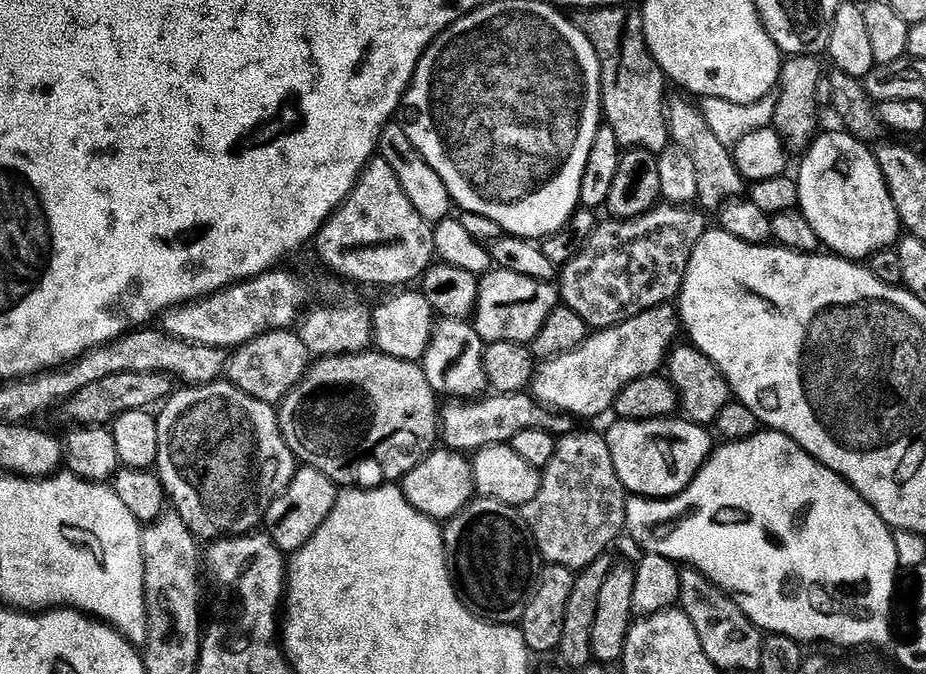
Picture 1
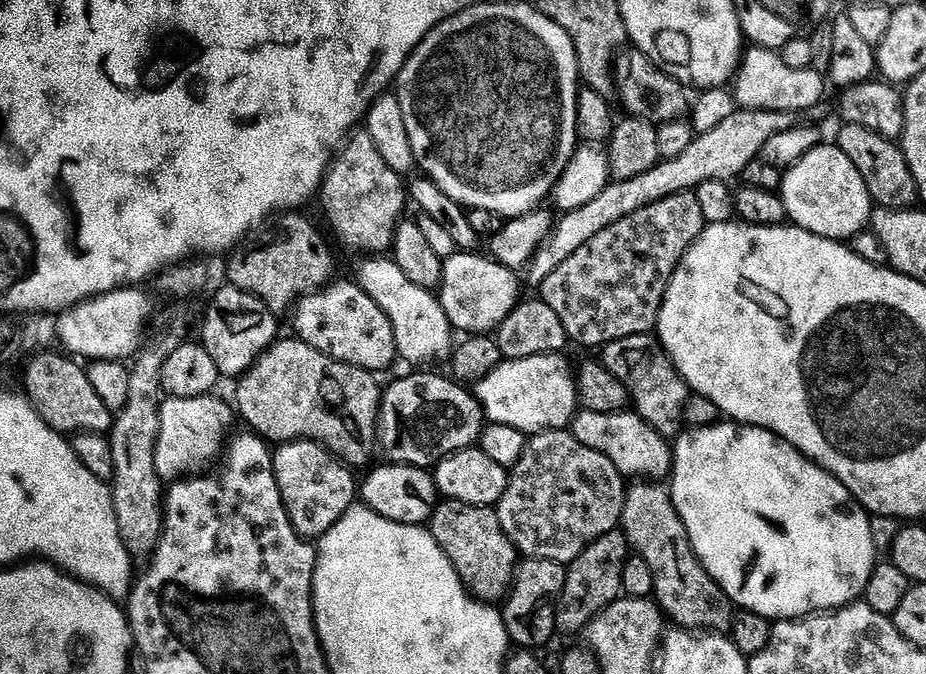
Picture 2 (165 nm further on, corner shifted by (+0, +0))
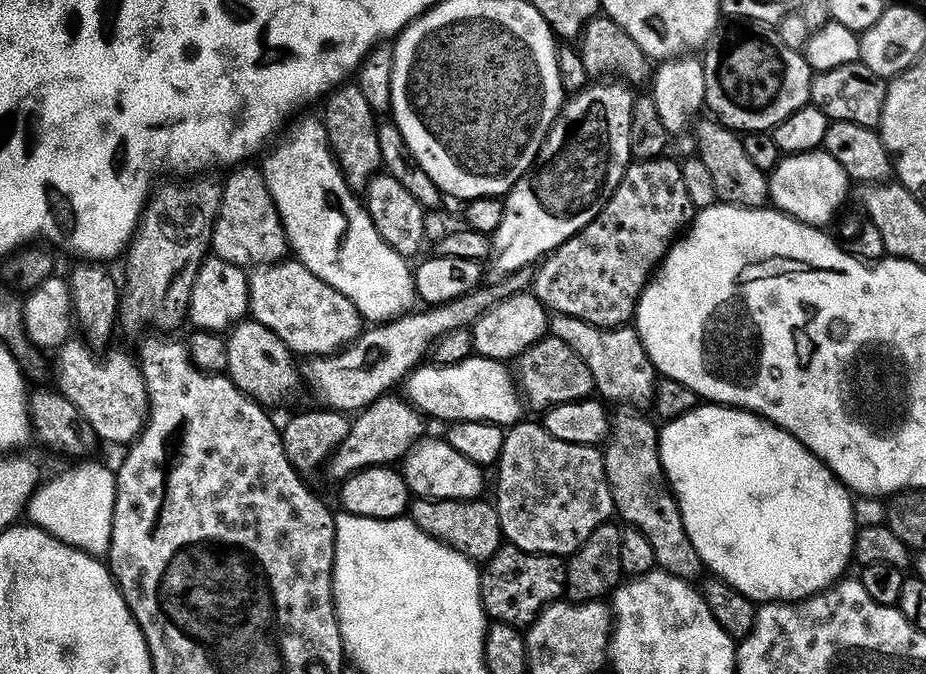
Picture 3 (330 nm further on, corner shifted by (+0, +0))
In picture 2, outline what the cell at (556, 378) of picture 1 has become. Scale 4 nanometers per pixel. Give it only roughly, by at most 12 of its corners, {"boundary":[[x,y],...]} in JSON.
{"boundary":[[560,354],[504,360],[474,388],[493,424],[564,430],[578,411]]}

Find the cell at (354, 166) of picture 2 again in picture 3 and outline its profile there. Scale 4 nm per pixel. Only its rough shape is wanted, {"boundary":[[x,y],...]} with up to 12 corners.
{"boundary":[[348,82],[327,97],[328,139],[353,190],[384,159],[377,113]]}

